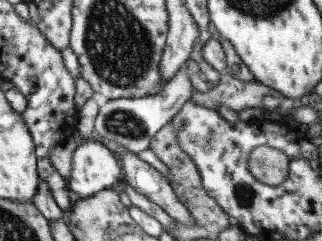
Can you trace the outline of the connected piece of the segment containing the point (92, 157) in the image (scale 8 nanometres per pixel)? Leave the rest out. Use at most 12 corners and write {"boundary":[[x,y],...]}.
{"boundary":[[86,140],[73,157],[69,188],[86,199],[117,184],[119,154]]}

